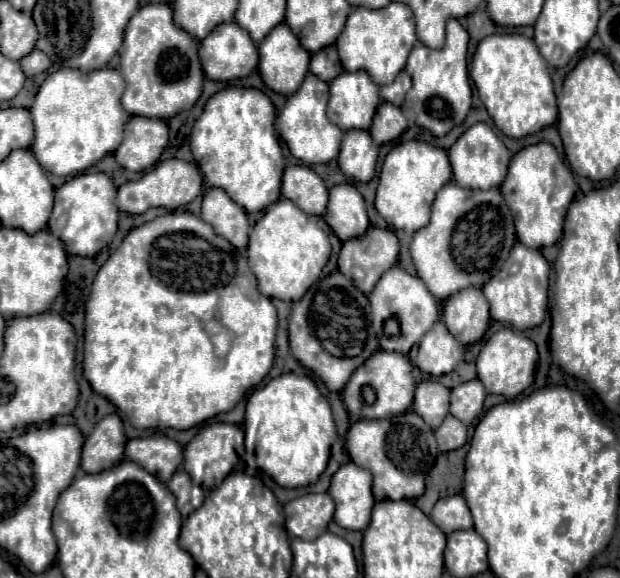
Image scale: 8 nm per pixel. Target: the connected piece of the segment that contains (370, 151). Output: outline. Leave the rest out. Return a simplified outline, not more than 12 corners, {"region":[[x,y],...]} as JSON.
{"region":[[366,130],[344,134],[338,164],[348,178],[372,180],[378,144]]}

